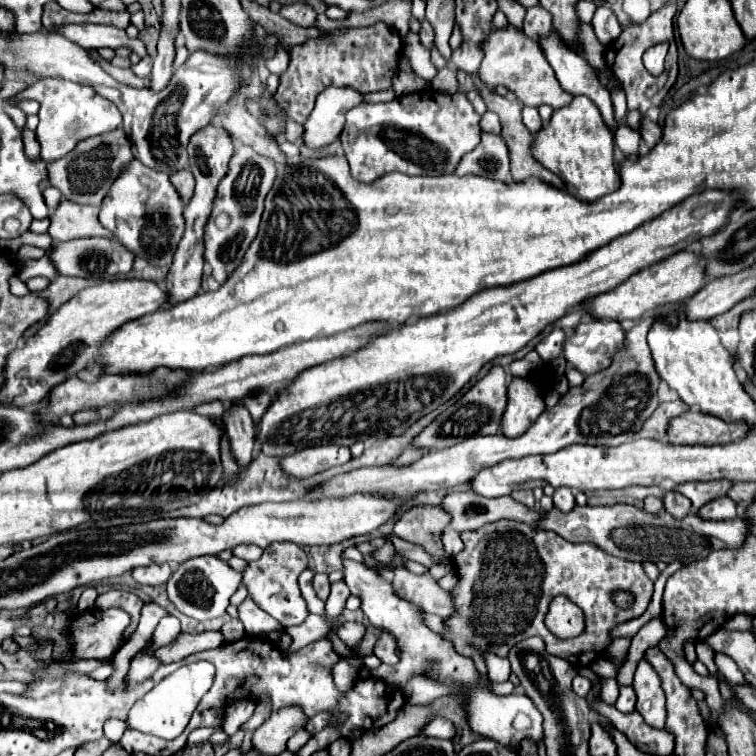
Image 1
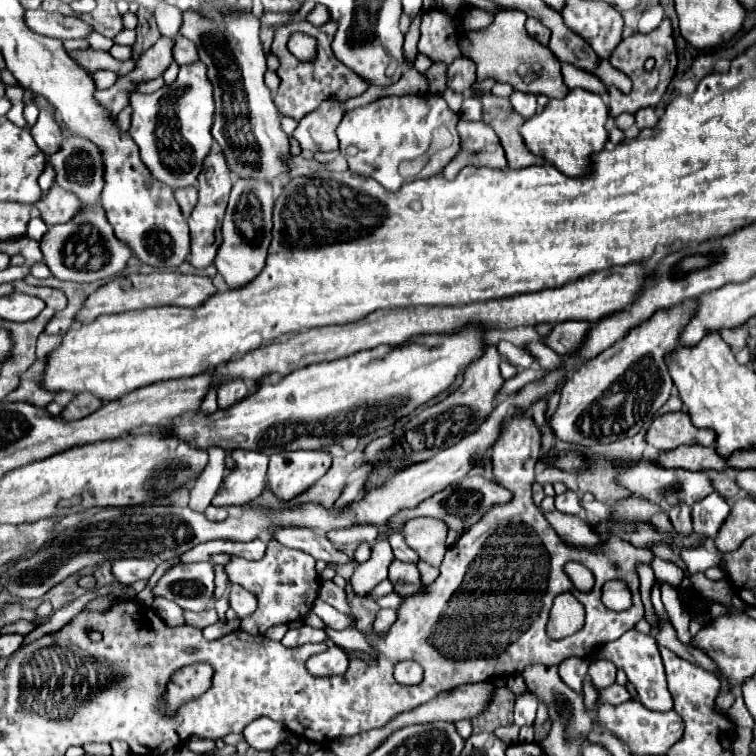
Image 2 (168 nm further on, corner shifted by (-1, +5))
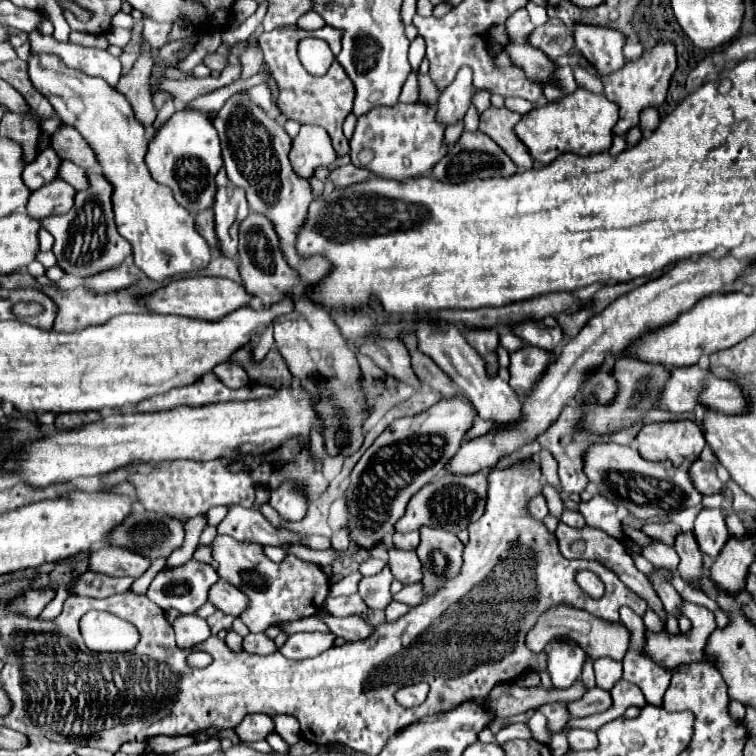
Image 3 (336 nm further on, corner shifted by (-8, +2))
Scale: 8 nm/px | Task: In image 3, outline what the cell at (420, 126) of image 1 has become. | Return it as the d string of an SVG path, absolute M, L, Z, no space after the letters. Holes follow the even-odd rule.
M397 103L393 107L375 107L373 111L369 111L369 115L357 119L349 151L351 163L369 169L375 175L395 181L405 181L409 177L425 175L449 151L449 147L445 147L443 143L445 127L437 123L435 111L437 111L435 107L429 107L425 103L413 103L413 105Z

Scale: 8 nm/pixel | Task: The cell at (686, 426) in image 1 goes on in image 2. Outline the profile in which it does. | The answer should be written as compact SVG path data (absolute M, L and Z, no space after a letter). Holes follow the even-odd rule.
M670 412L658 416L648 434L646 442L658 450L672 450L682 444L714 444L714 432L710 428L698 428L692 424L688 412Z

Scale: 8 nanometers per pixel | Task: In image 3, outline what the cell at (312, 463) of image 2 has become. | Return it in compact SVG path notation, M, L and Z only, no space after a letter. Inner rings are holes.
M285 483L273 491L269 503L285 521L299 521L307 513L307 497L299 493L291 483Z

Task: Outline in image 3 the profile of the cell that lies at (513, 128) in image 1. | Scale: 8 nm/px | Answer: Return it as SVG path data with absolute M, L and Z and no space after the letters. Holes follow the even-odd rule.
M489 107L481 115L479 131L489 135L511 157L511 161L517 165L517 169L523 173L523 171L533 167L533 159L531 159L527 147L513 133L513 127L515 127L515 123L519 119L521 119L519 113L513 113L513 111L505 109L505 107L501 107L501 109Z

